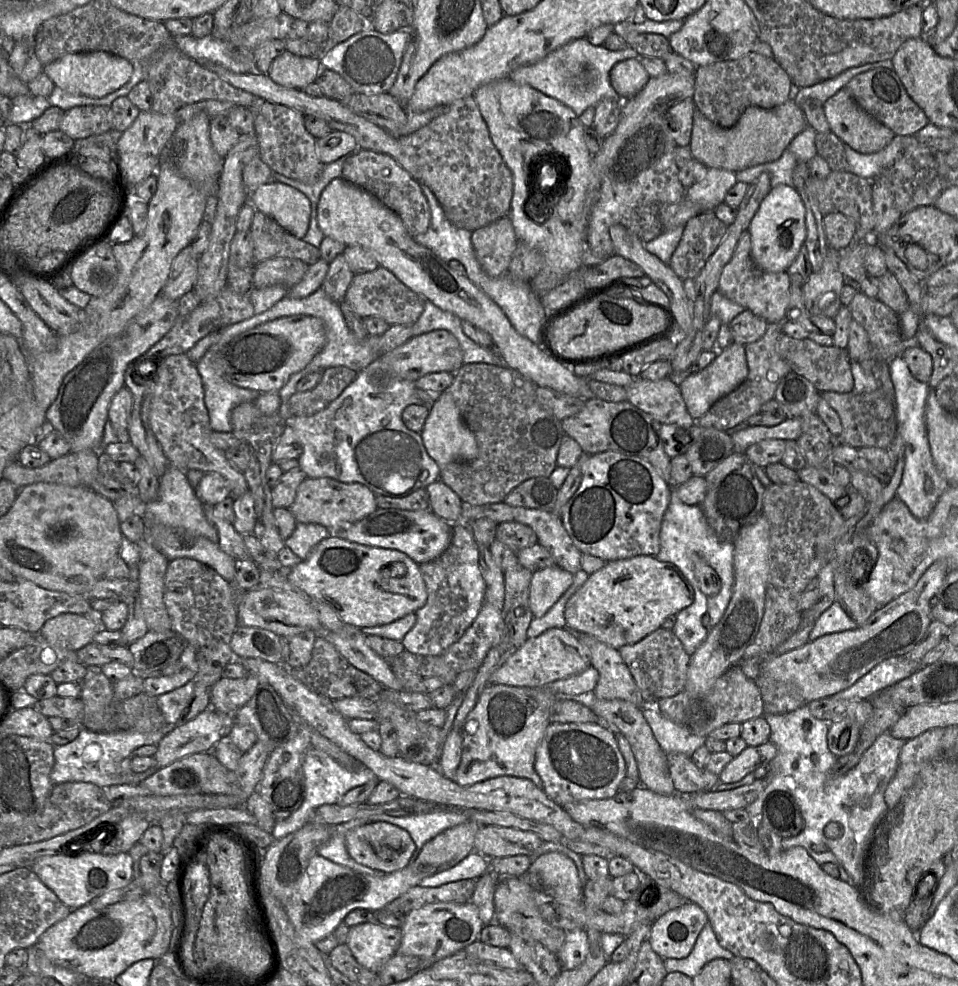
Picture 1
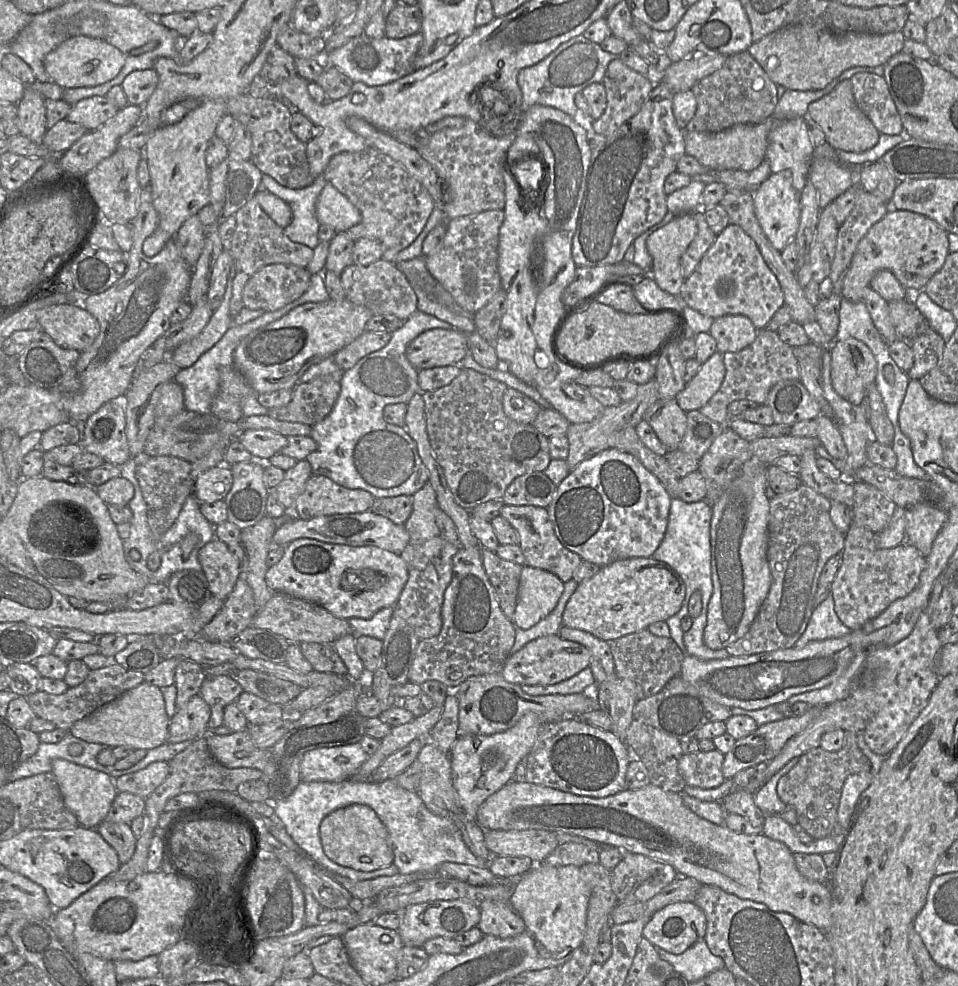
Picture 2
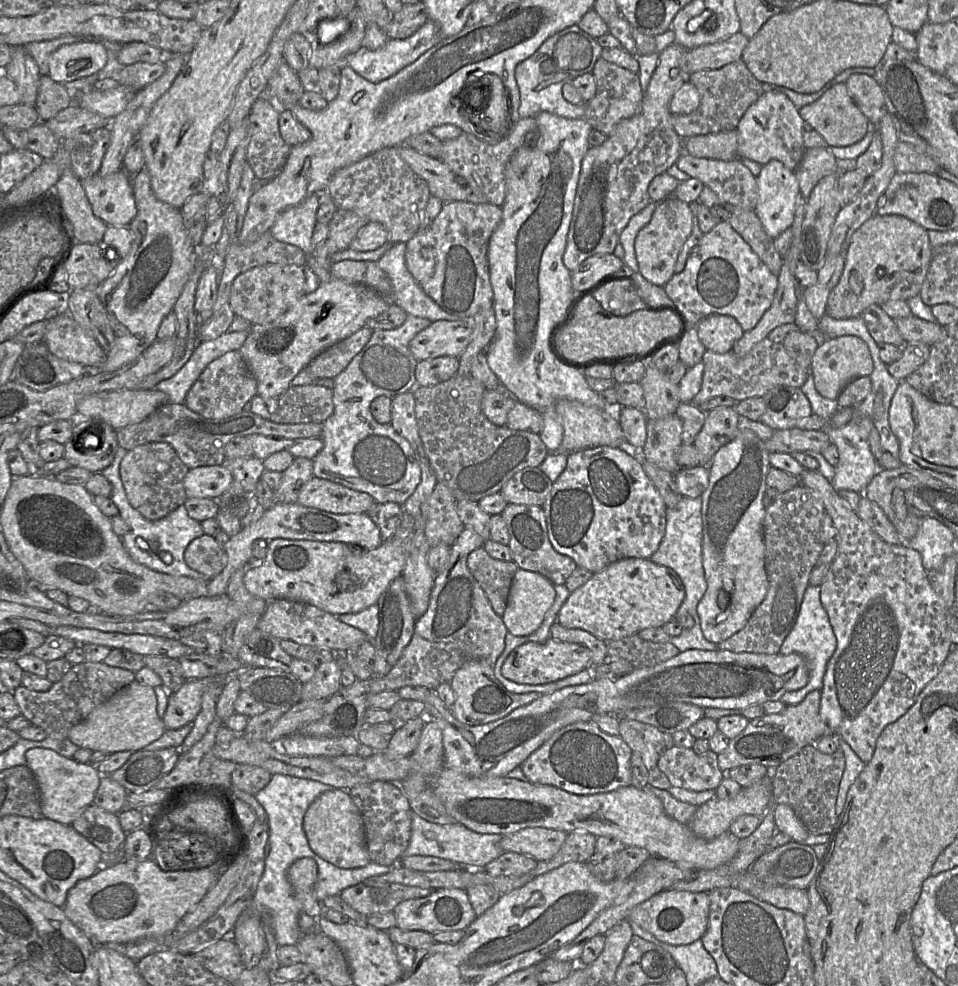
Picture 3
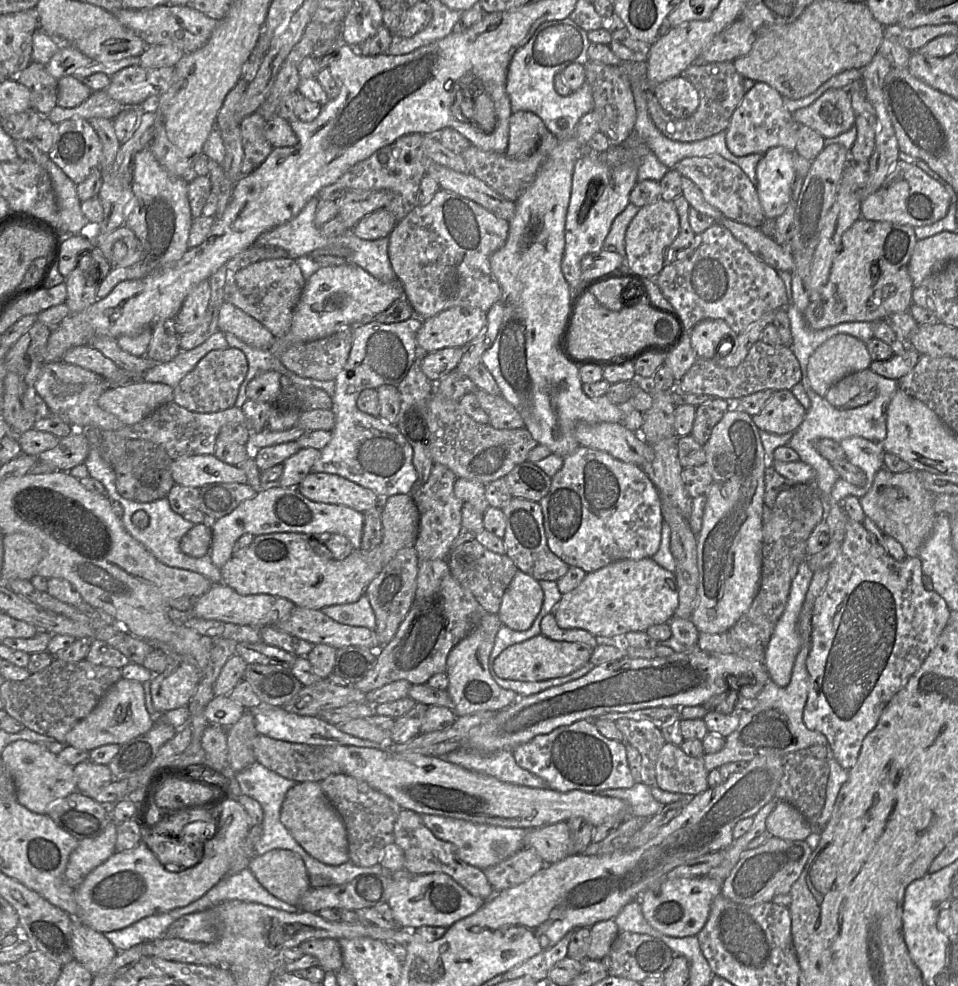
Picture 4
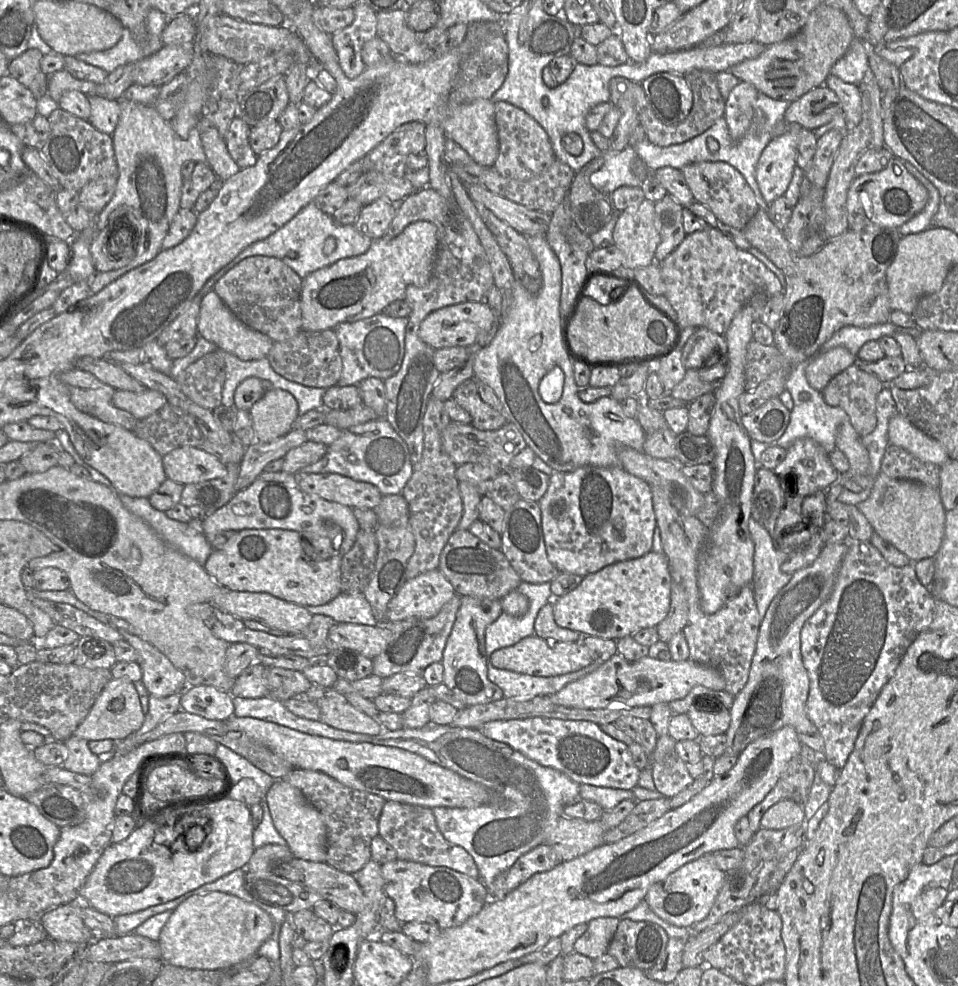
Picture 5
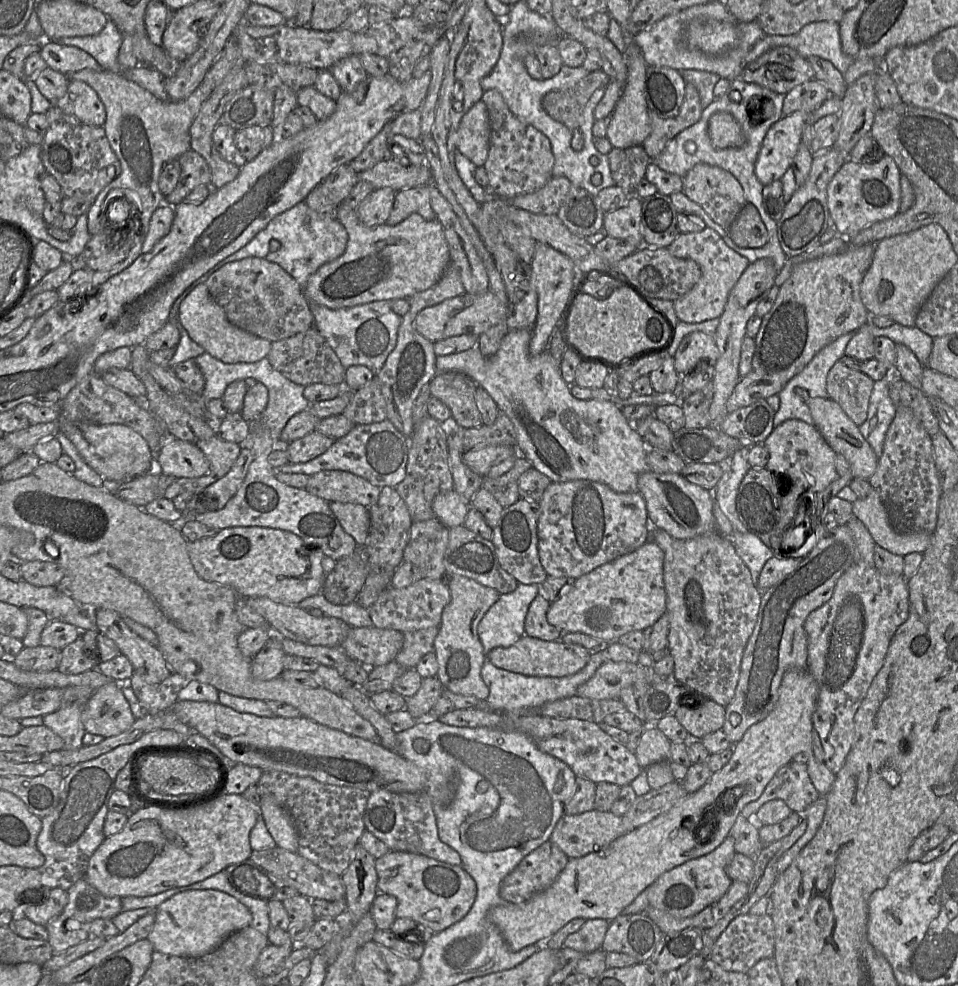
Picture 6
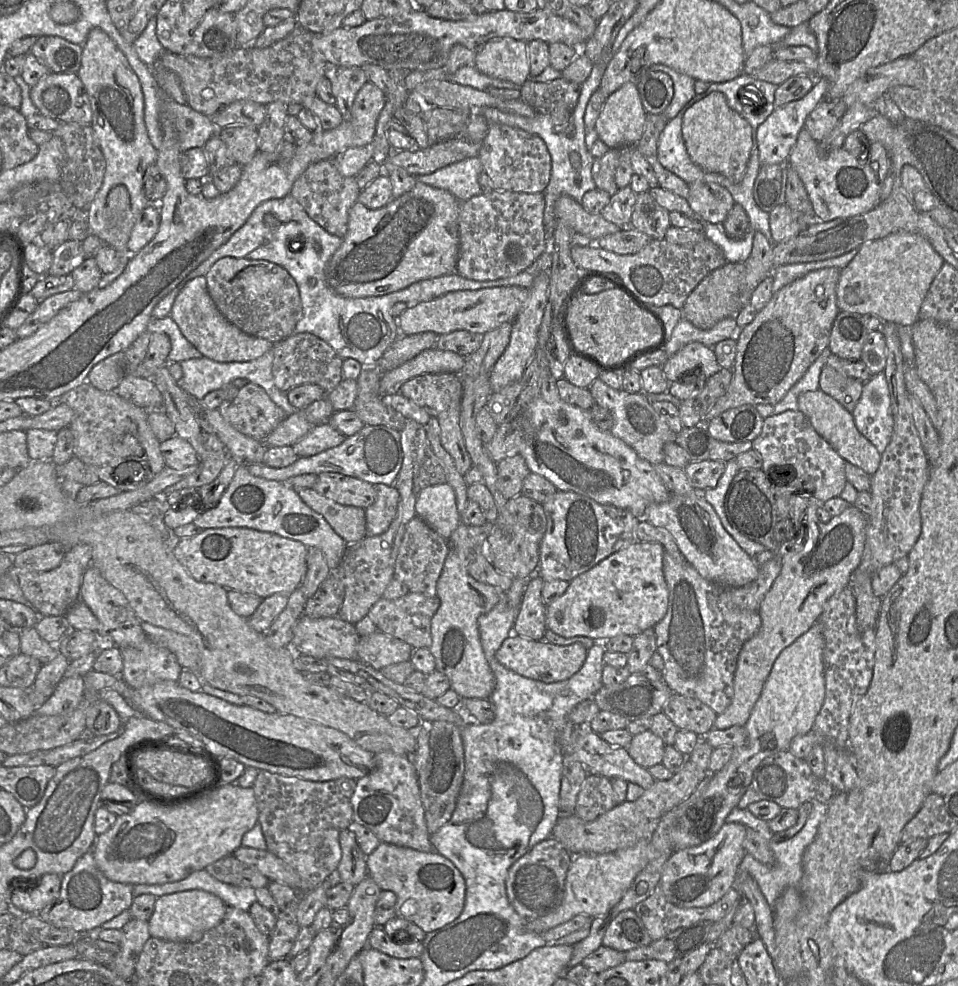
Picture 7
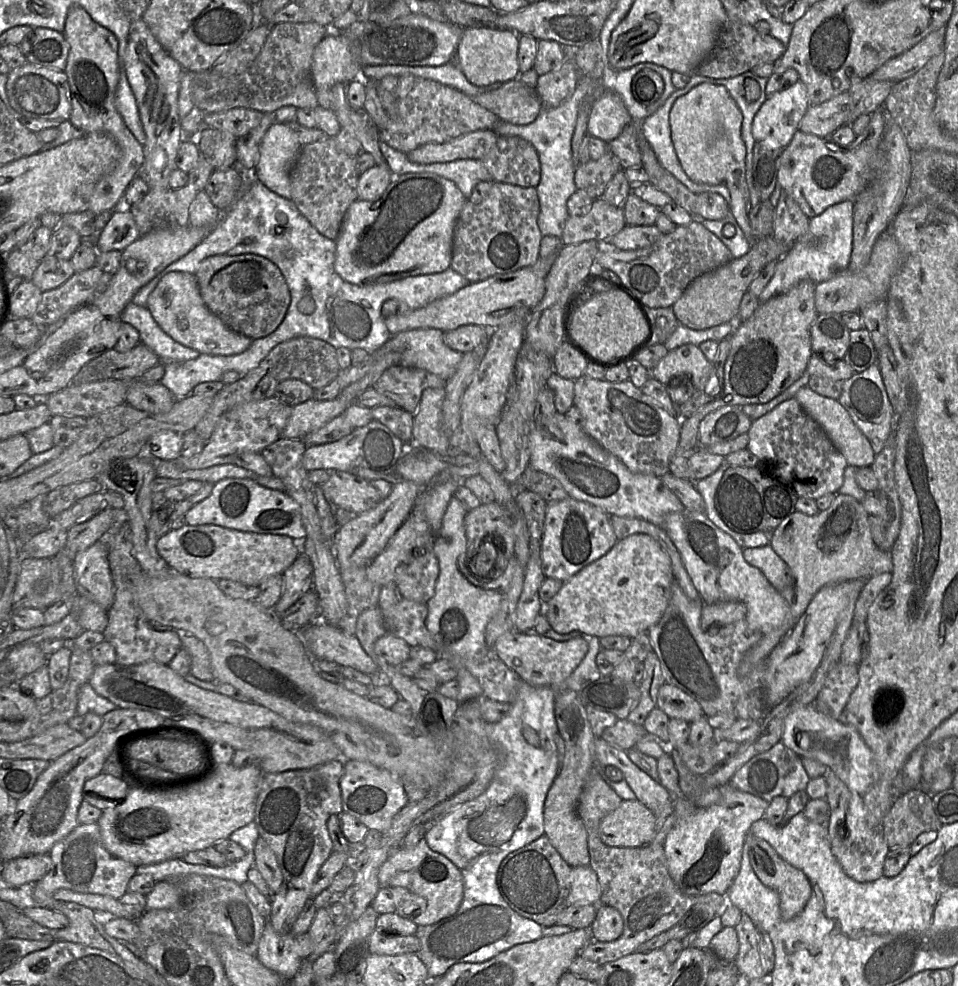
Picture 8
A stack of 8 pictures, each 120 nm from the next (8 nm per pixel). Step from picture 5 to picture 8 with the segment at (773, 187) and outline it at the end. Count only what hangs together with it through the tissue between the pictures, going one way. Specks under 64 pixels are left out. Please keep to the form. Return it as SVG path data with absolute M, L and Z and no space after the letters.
M800 80L768 97L752 122L755 142L784 149L799 130L799 123L808 108L806 86Z

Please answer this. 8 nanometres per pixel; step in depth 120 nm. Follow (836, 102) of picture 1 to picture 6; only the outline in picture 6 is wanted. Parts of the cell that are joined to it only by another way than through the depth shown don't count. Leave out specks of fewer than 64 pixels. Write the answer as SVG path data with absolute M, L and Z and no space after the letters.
M817 80L804 82L785 96L782 107L782 117L791 115L796 111L812 113L830 96L829 90Z

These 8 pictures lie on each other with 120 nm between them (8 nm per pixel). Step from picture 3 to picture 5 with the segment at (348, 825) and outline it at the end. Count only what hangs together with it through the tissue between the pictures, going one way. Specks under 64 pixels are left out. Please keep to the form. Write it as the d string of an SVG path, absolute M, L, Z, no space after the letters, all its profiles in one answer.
M277 780L268 790L265 800L279 834L286 840L292 856L313 862L325 862L327 828L321 813L313 807L303 793L291 784Z

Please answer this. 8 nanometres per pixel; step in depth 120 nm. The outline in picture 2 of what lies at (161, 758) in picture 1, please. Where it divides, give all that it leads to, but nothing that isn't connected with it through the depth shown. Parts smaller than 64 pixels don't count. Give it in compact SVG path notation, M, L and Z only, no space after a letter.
M199 694L191 697L170 718L167 742L179 743L207 735L210 715L210 706Z

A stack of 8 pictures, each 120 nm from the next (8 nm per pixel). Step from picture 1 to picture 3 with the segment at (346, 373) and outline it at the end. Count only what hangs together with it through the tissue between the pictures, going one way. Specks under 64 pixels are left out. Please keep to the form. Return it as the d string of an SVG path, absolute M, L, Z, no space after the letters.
M315 384L291 385L277 399L277 411L269 419L275 423L323 423L334 410L333 389Z

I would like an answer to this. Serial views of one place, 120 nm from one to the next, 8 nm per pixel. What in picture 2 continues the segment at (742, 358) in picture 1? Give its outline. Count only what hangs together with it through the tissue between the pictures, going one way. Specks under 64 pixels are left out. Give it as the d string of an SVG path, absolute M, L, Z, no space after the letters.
M717 351L701 364L698 373L686 383L684 389L676 396L678 405L685 412L700 410L719 390L725 372L723 354Z

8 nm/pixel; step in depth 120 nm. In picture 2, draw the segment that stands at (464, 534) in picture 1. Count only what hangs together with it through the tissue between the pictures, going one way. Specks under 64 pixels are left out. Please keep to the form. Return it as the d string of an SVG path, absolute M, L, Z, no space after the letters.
M430 481L420 490L412 495L413 509L404 527L409 533L409 542L401 552L402 559L406 562L408 568L408 580L395 605L400 611L400 616L412 627L419 641L437 636L442 628L442 605L444 601L444 592L451 582L453 575L452 560L458 552L461 544L454 544L447 541L437 526L437 507L438 499Z

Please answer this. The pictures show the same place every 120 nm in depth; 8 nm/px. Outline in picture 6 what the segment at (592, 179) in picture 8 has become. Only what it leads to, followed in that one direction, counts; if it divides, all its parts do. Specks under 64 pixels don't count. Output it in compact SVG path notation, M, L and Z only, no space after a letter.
M641 145L628 148L613 147L608 153L608 158L615 185L626 193L634 193L651 162L645 149Z

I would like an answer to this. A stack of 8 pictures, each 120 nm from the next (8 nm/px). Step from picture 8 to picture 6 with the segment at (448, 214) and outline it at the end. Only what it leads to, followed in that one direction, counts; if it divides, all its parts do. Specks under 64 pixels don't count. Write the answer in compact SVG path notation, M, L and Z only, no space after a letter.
M344 205L338 207L337 219L348 233L346 250L340 257L323 265L309 277L303 289L309 303L340 309L380 300L408 299L434 286L451 263L444 228L437 219L426 220L420 214L413 213L394 226L385 223L368 227L360 222L356 209Z

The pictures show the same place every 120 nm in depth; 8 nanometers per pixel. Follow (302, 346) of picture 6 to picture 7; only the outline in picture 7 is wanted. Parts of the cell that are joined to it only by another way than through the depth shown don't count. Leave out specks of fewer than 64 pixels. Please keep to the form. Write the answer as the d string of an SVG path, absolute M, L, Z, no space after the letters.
M292 334L284 340L274 343L273 351L272 374L274 384L283 392L302 384L315 384L325 392L330 392L344 379L343 359L328 343L314 334Z

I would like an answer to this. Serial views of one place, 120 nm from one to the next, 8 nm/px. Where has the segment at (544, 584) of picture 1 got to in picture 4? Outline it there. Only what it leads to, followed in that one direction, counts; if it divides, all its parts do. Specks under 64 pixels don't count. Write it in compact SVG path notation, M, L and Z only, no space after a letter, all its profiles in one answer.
M518 569L503 595L499 619L514 631L528 630L539 614L543 600L539 581Z

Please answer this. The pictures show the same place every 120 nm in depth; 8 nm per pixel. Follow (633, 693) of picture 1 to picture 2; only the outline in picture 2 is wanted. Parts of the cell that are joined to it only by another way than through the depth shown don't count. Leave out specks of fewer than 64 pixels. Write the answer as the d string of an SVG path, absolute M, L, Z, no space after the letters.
M562 626L558 635L564 640L578 642L590 650L592 659L589 667L597 684L612 679L616 675L614 659L608 642L589 632L567 626Z

